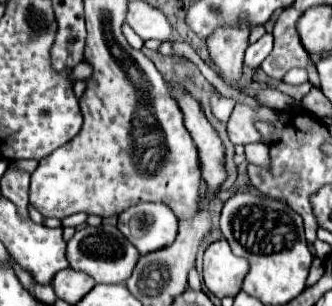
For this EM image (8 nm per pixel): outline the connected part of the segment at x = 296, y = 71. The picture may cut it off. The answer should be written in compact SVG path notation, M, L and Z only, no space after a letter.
M293 68L284 76L283 81L292 85L300 85L308 81L308 74L305 69Z

